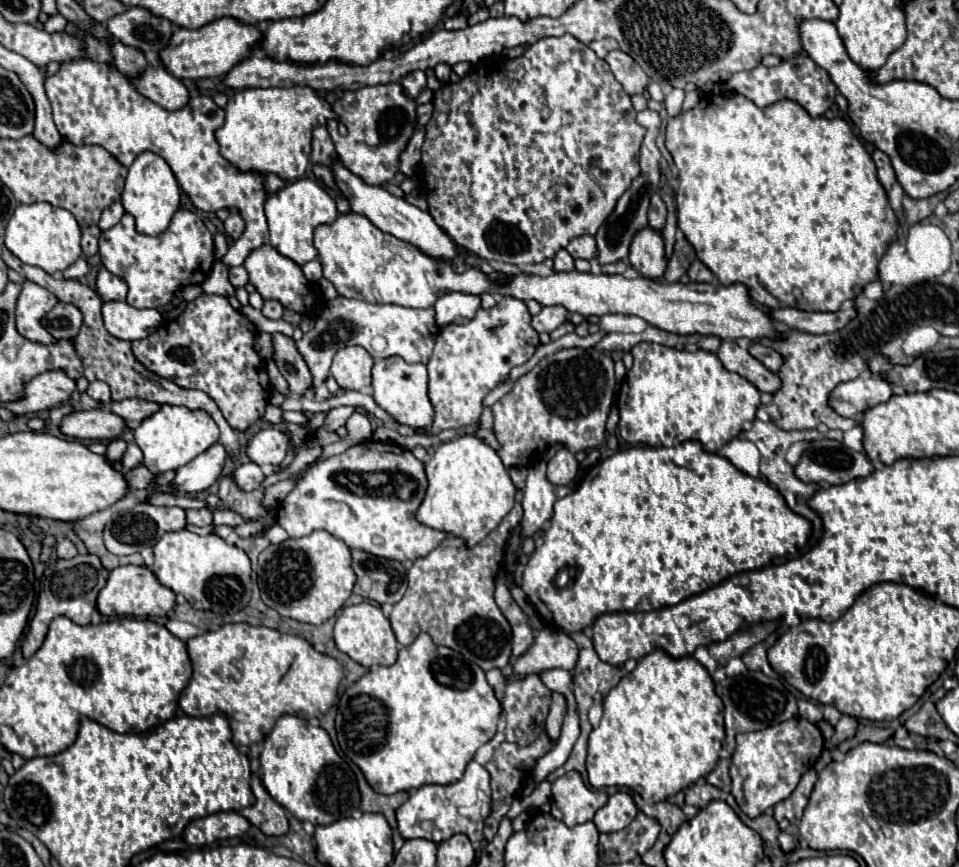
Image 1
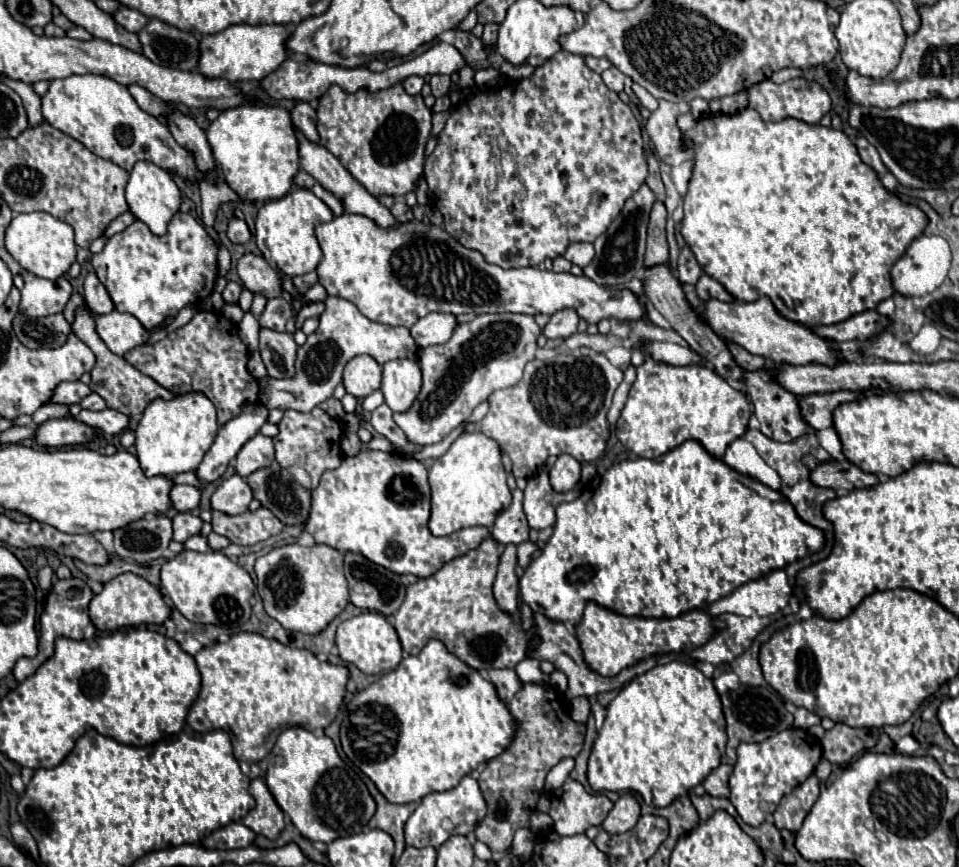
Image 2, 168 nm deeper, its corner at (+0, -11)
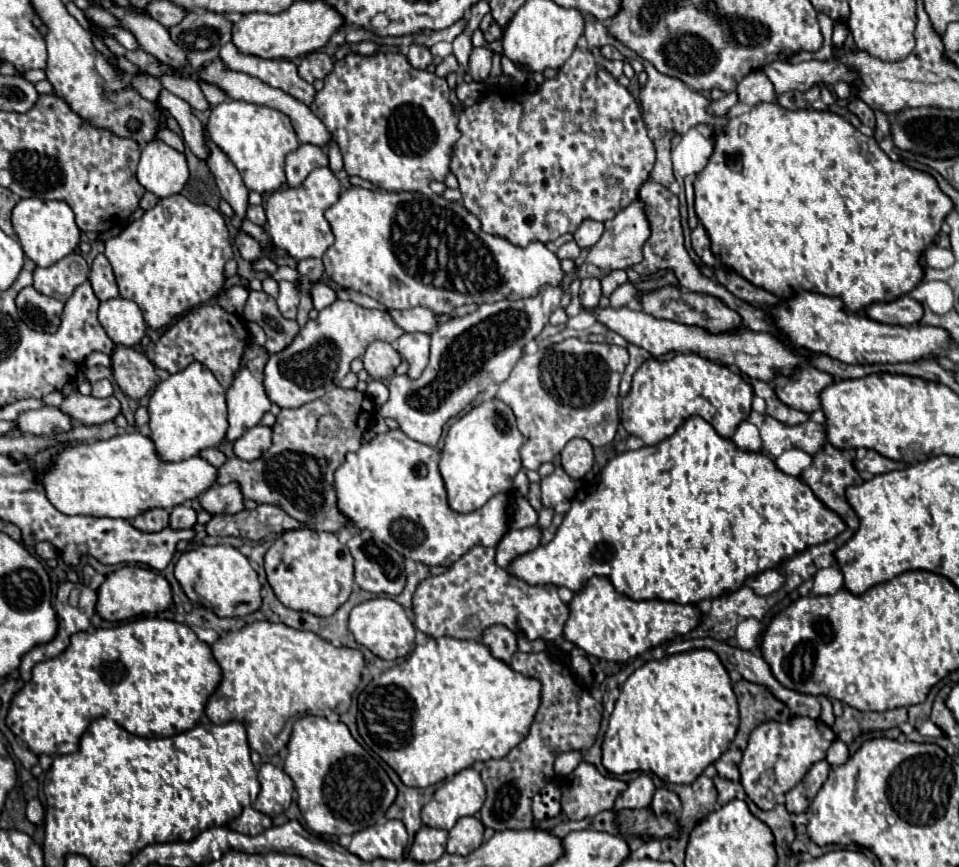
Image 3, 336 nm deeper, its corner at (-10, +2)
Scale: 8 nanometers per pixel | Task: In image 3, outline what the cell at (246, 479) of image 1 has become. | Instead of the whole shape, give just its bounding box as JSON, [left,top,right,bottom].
[199,483,243,515]

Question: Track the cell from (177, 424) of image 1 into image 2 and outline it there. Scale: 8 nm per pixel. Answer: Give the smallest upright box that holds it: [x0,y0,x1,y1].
[135,394,219,478]

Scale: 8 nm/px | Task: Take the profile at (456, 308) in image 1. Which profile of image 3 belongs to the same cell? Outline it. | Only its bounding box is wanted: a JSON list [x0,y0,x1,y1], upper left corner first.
[389,307,437,333]

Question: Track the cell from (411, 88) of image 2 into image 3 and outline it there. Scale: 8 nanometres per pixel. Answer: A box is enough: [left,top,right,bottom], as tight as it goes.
[407,43,433,69]

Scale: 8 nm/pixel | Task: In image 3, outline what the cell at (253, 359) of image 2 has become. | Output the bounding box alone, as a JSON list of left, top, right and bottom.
[227,343,271,441]

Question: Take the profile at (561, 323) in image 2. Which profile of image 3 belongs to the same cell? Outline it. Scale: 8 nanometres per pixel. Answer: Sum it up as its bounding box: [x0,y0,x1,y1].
[579,277,601,309]

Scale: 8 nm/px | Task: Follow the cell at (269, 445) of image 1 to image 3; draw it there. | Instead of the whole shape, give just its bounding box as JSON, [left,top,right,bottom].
[233,425,271,461]

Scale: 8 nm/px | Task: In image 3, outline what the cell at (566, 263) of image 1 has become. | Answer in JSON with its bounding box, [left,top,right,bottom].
[557,241,579,259]

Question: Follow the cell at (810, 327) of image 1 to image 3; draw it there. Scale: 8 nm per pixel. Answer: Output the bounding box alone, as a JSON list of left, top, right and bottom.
[865,295,923,325]

